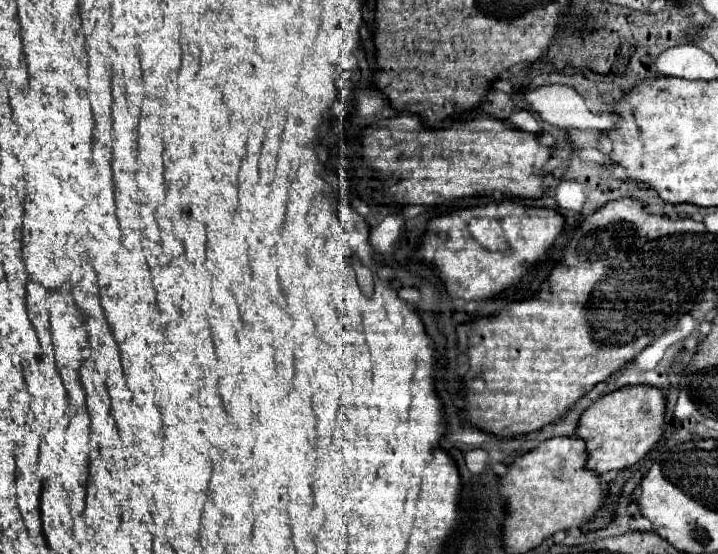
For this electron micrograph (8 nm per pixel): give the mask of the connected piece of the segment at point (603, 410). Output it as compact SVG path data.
M649 385L621 387L597 399L591 407L583 411L575 431L575 435L587 445L585 469L603 475L607 471L621 471L635 465L661 439L665 423L663 413L665 397L659 389Z

